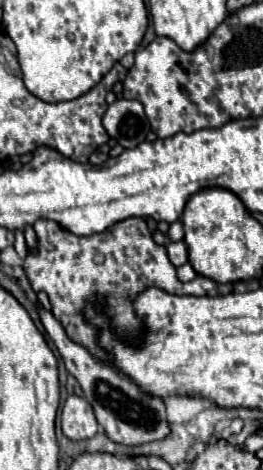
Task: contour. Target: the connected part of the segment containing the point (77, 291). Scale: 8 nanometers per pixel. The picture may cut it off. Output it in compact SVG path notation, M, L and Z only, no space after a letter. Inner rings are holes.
M141 218L123 220L111 230L93 236L75 236L51 220L39 220L33 228L37 234L39 254L29 252L23 264L33 290L47 292L51 312L63 324L67 336L73 342L83 344L95 358L101 360L107 360L107 356L97 344L97 332L91 324L85 324L81 316L81 308L87 300L97 302L97 306L105 306L123 342L137 344L139 334L143 332L143 322L133 314L131 298L135 298L141 290L155 286L169 294L191 296L221 296L233 290L233 284L217 284L205 276L197 276L195 280L183 284L177 278L175 266L167 258L167 250L153 242L147 224Z

